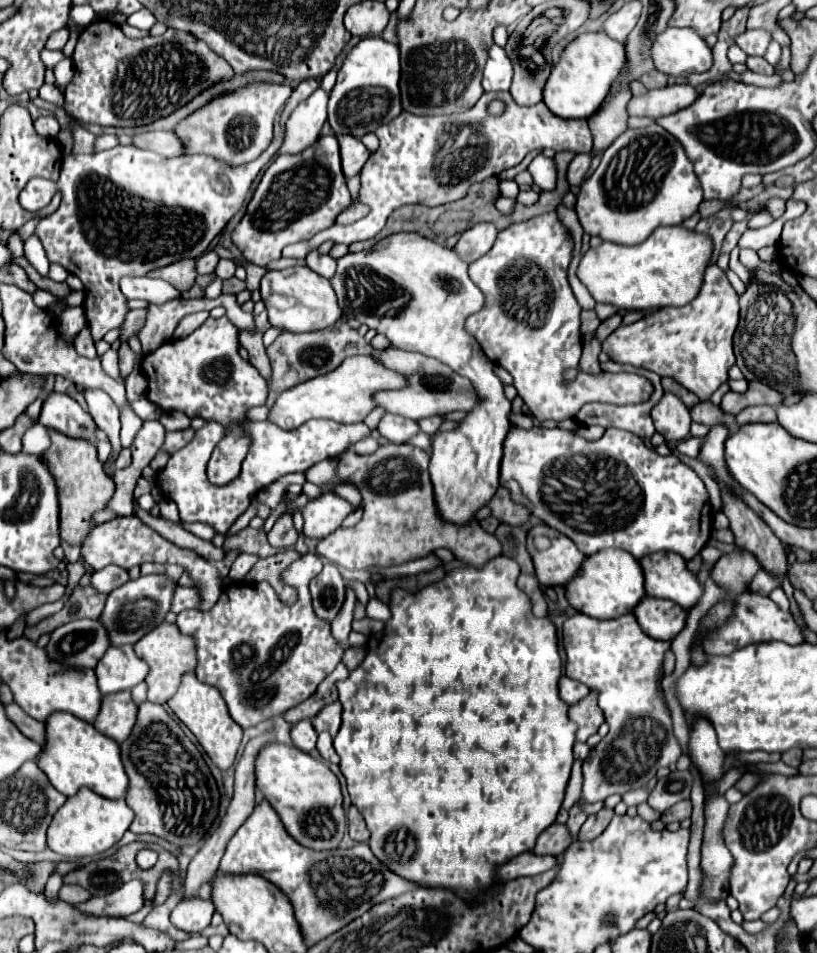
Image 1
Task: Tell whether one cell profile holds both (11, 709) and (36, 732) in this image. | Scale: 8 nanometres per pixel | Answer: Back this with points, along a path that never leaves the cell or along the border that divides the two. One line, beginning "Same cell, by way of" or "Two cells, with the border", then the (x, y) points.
Same cell, by way of (25, 721)

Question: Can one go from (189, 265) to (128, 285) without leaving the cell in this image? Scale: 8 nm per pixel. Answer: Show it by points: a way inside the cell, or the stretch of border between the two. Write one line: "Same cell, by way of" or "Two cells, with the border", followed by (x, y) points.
Two cells, with the border (148, 275), (166, 280), (181, 293)

